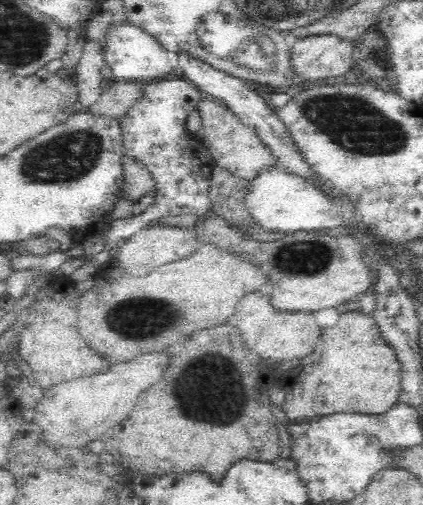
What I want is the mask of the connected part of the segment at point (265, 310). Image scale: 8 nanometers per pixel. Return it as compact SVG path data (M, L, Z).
M260 293L244 297L240 305L237 305L234 317L244 343L253 353L256 353L260 361L279 363L297 359L302 362L304 358L312 355L320 335L312 313L278 311L270 305L270 297Z

